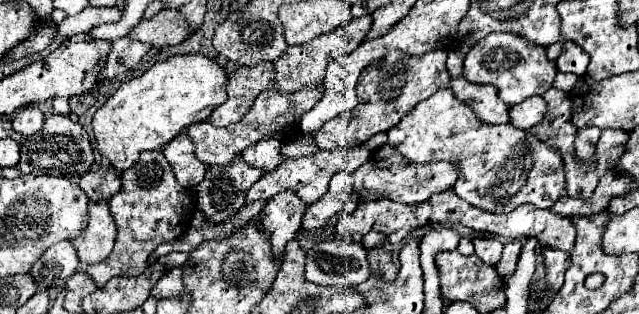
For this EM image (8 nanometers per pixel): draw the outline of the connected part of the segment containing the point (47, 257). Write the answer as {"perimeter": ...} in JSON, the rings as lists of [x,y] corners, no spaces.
{"perimeter":[[[61,241],[49,247],[31,267],[31,277],[39,289],[61,287],[67,277],[75,273],[79,265],[77,249],[71,241]]]}

